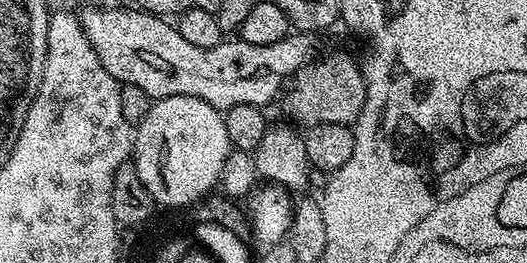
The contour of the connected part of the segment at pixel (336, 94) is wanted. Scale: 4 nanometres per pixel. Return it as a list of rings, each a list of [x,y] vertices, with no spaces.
[[[321,55],[291,76],[281,99],[287,119],[303,129],[317,125],[353,125],[361,117],[361,109],[365,109],[367,86],[362,66],[347,55]]]

